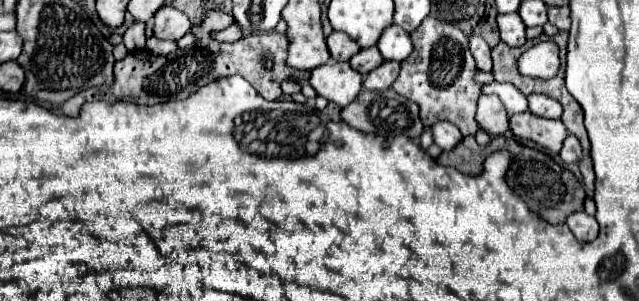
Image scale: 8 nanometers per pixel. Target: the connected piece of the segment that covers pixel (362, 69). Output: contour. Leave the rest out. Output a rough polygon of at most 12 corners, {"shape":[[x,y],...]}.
{"shape":[[376,46],[360,50],[350,58],[350,66],[366,76],[384,58]]}

